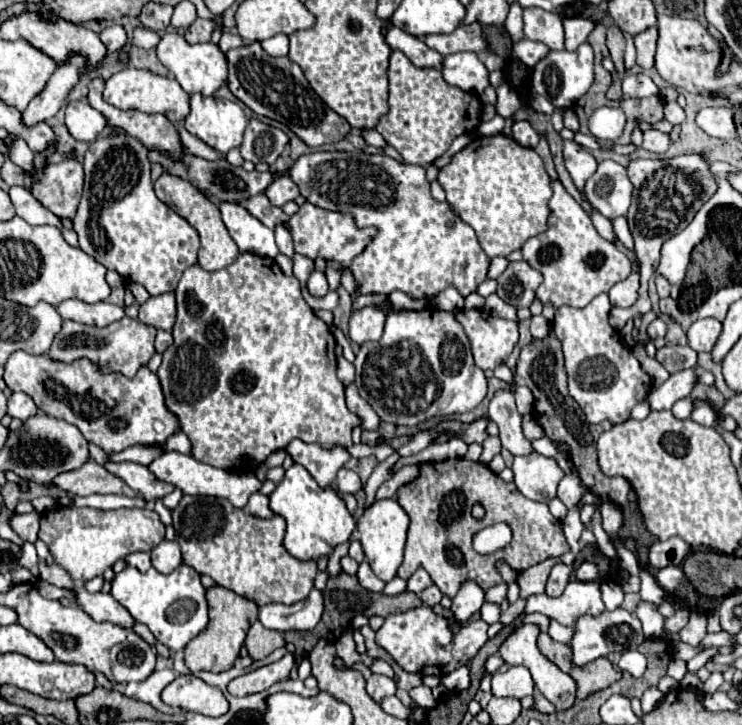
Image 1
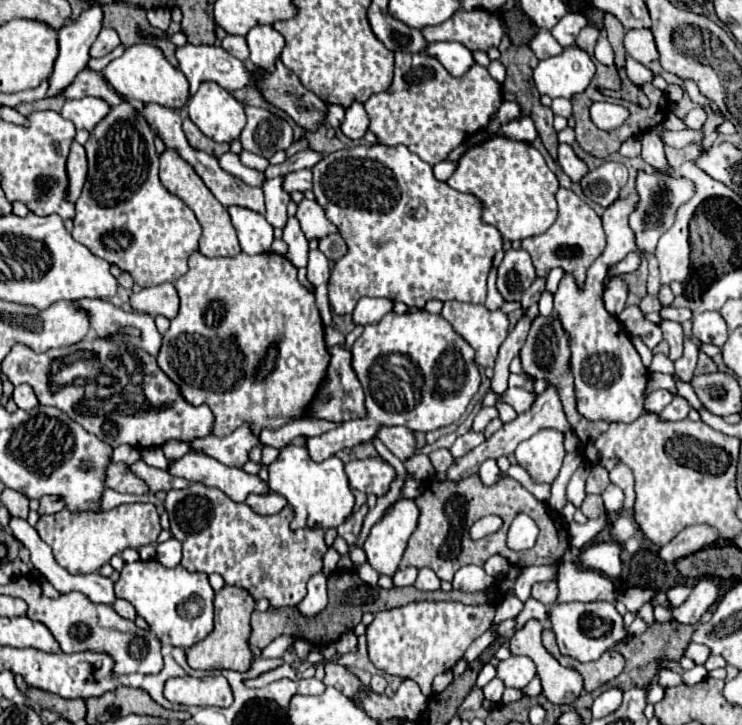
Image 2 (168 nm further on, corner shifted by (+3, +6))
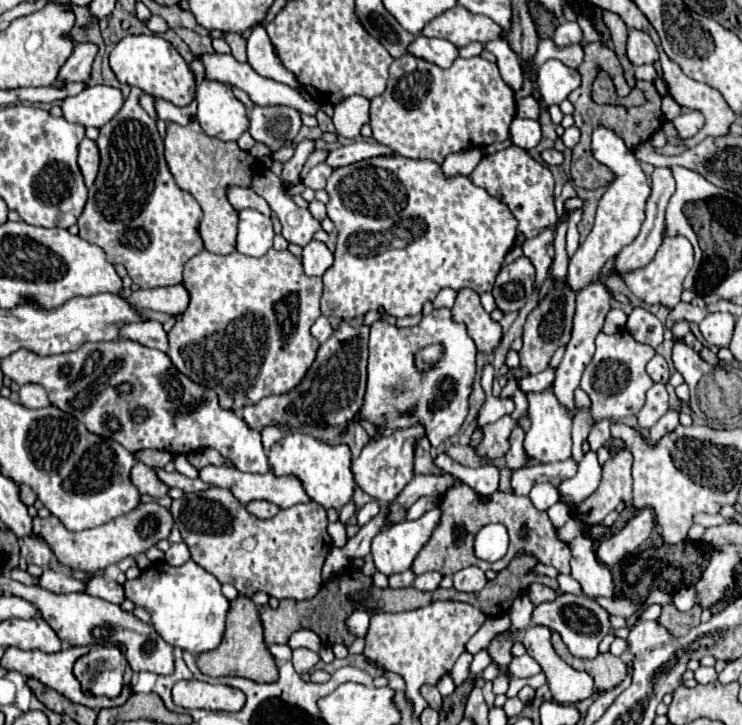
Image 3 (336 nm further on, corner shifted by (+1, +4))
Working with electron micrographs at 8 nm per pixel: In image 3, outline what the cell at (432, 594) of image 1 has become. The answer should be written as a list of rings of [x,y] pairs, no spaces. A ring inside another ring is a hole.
[[[432,571],[432,573],[422,573],[422,575],[416,577],[414,587],[420,589],[420,591],[434,591],[434,589],[438,589],[440,579],[442,579],[442,575],[436,573],[436,571]]]

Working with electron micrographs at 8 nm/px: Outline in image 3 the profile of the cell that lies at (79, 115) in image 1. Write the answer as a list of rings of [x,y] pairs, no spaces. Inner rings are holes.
[[[96,85],[84,89],[80,95],[62,101],[64,119],[78,123],[82,127],[102,127],[108,123],[122,107],[124,99],[120,89]]]

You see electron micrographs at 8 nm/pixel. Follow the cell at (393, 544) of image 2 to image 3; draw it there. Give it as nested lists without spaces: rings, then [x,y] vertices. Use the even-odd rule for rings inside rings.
[[[440,509],[426,511],[420,519],[402,519],[388,525],[372,539],[372,559],[380,573],[394,575],[410,569],[414,557],[430,539],[436,523],[440,521]]]

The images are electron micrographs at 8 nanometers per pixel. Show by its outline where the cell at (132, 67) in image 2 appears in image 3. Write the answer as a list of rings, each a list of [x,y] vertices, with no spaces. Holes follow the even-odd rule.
[[[156,35],[124,37],[110,53],[110,69],[114,71],[114,75],[120,83],[138,87],[156,99],[170,101],[178,107],[184,107],[194,99],[194,91],[196,91],[194,73],[188,69],[188,65],[178,55],[178,51],[162,37],[156,37]]]

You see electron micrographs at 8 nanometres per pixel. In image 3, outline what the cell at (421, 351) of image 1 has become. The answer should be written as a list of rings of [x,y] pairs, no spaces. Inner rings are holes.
[[[434,309],[430,315],[422,317],[422,321],[414,327],[396,327],[386,321],[376,321],[370,325],[370,357],[368,357],[368,391],[364,397],[362,409],[354,415],[354,421],[370,421],[376,431],[384,437],[392,435],[398,429],[408,429],[414,425],[422,425],[426,437],[432,445],[440,445],[448,437],[456,435],[468,415],[468,397],[474,389],[476,377],[476,347],[464,327],[460,323],[452,323],[450,309]],[[428,345],[442,345],[442,357],[428,369],[420,371],[416,367],[414,355],[428,347]]]

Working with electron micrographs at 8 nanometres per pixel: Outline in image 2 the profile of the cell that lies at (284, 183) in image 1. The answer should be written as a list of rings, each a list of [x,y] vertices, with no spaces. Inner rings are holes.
[[[300,169],[300,171],[288,173],[286,181],[284,181],[284,189],[288,193],[292,193],[292,191],[310,191],[312,189],[312,169]]]

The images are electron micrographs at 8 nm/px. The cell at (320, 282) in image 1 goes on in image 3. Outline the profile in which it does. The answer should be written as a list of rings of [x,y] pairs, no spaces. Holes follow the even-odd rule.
[[[310,241],[304,247],[302,263],[304,263],[304,273],[306,275],[322,277],[326,273],[326,269],[332,265],[332,253],[328,251],[328,247],[324,243]]]

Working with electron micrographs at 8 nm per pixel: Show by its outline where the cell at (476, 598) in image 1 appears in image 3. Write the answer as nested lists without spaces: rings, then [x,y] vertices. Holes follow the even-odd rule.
[[[466,567],[466,569],[458,571],[452,579],[454,579],[454,589],[458,589],[458,591],[472,591],[472,593],[482,591],[486,581],[488,581],[484,571],[478,569],[478,567]]]

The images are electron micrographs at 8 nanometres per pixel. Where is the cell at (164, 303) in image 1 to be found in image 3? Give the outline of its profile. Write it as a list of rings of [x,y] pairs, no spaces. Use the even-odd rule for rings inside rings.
[[[182,285],[174,287],[156,287],[156,289],[138,289],[132,291],[128,303],[138,309],[162,311],[168,315],[182,315],[188,307],[188,291]]]

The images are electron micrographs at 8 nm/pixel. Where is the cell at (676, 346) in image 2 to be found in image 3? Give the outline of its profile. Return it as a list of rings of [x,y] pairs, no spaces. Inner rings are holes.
[[[676,341],[674,349],[672,349],[672,361],[674,367],[682,373],[684,381],[688,385],[696,385],[700,381],[700,377],[706,373],[706,369],[710,369],[708,363],[704,363],[686,343]]]

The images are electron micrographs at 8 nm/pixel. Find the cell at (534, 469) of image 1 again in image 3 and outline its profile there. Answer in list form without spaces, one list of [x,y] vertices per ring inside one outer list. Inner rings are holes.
[[[548,387],[544,393],[530,393],[528,403],[530,403],[528,415],[532,421],[532,427],[528,429],[528,433],[524,437],[524,449],[526,449],[528,457],[538,463],[554,463],[554,461],[570,459],[572,419],[568,417],[564,407],[560,407],[558,399],[552,395],[552,387]]]

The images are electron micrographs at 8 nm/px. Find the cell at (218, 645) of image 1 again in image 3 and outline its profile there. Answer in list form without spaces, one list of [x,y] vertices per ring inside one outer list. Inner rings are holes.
[[[238,595],[236,599],[230,601],[230,609],[228,609],[228,615],[226,615],[226,631],[224,631],[220,645],[212,651],[200,653],[198,659],[196,659],[196,665],[202,673],[212,675],[212,677],[236,675],[236,677],[252,679],[256,683],[270,683],[270,681],[276,679],[278,669],[274,665],[274,659],[272,659],[268,647],[264,645],[258,609],[256,609],[252,599]]]

